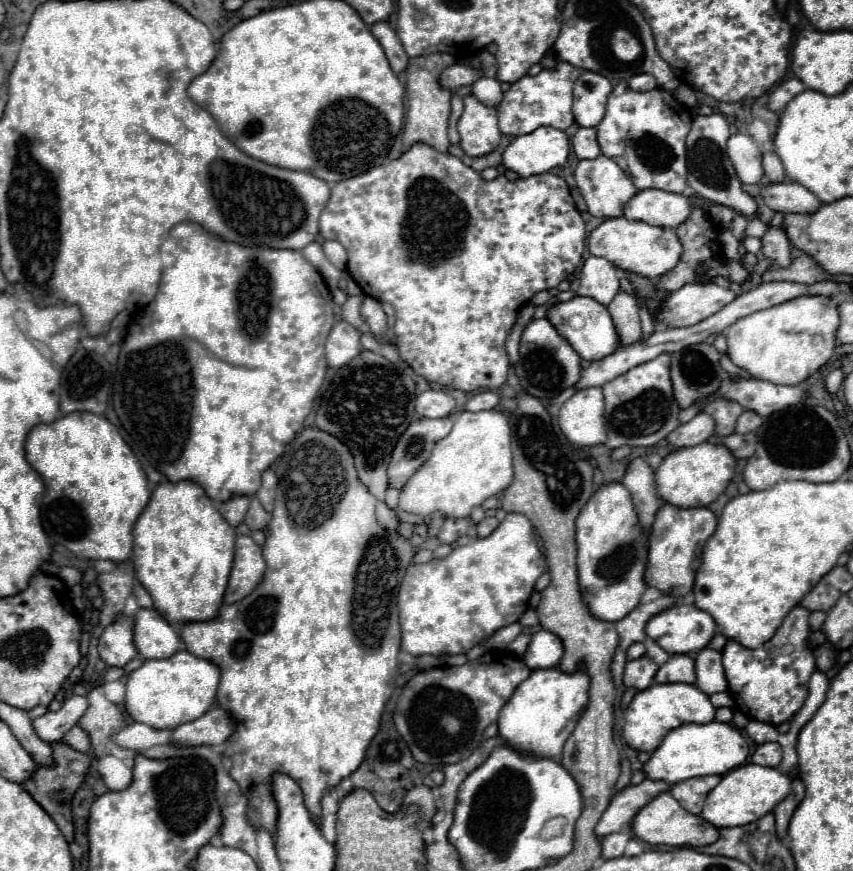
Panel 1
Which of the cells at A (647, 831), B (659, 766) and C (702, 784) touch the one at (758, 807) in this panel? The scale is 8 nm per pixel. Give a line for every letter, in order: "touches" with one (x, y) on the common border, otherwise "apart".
A: touches (709, 822)
B: touches (735, 768)
C: touches (707, 795)

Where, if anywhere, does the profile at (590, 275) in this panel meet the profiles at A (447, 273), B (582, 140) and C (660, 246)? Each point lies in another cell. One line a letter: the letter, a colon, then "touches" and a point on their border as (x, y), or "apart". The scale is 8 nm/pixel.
A: touches (580, 264)
B: apart
C: touches (607, 260)

